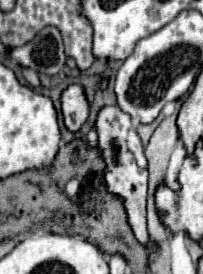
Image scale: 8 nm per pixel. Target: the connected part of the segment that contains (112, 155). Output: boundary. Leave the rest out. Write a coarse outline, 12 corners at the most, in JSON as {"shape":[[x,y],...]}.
{"shape":[[121,108],[95,122],[105,182],[123,198],[129,226],[147,244],[147,160]]}

